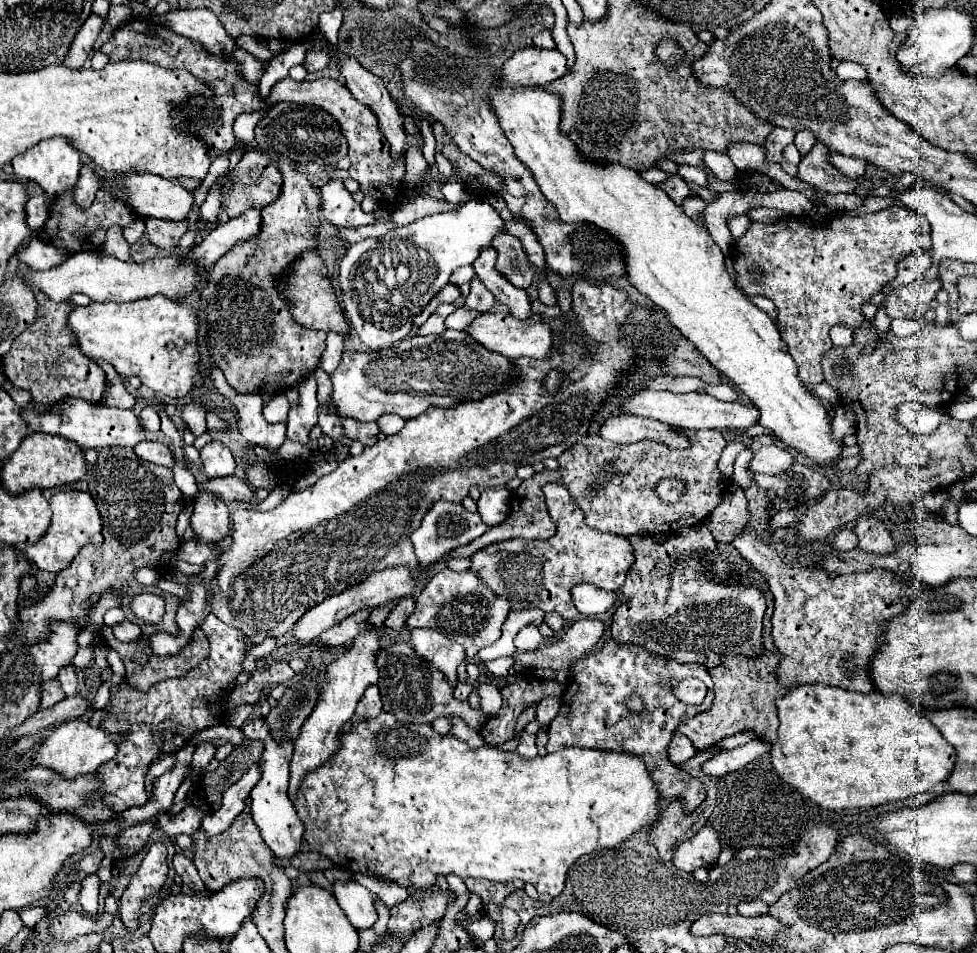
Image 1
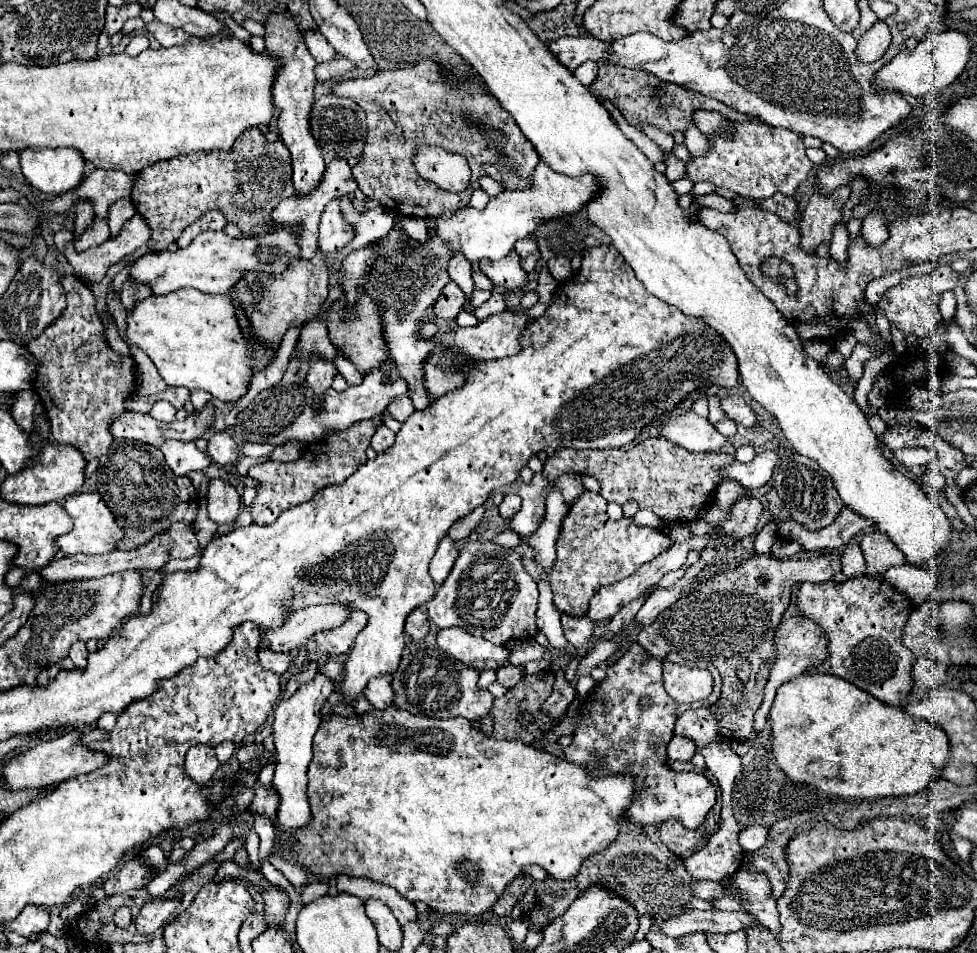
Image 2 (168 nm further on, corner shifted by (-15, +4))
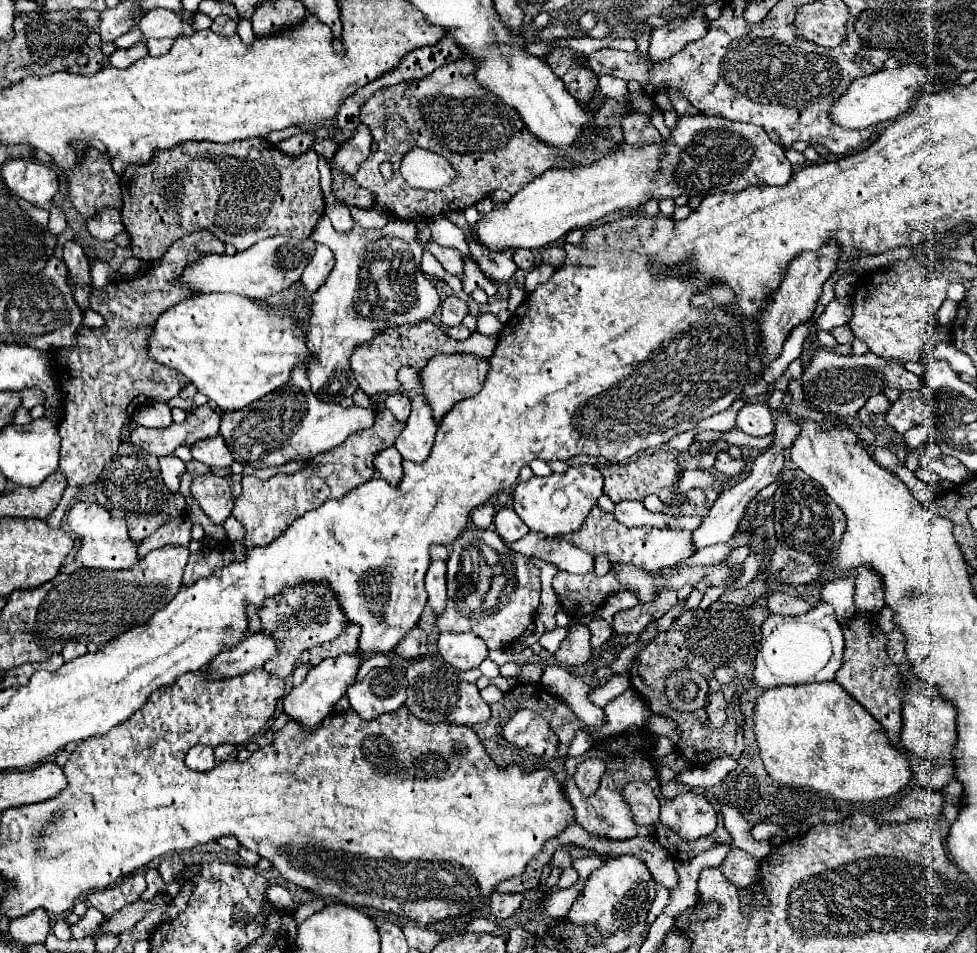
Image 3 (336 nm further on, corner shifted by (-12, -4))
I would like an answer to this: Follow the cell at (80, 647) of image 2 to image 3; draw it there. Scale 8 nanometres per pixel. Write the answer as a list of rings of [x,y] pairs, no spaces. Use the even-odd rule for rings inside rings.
[[[69,640],[69,642],[65,644],[65,648],[63,648],[61,654],[63,654],[65,662],[71,662],[71,660],[75,660],[77,656],[87,654],[87,646],[81,644],[81,642],[77,642],[77,640]]]

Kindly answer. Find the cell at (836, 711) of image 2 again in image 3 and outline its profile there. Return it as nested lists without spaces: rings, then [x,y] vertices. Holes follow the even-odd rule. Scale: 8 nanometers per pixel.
[[[837,682],[777,686],[757,698],[753,716],[761,760],[769,776],[779,784],[813,788],[845,802],[875,802],[901,792],[913,776],[911,754],[903,746],[895,748],[883,726],[877,724],[877,720],[873,720],[873,716]]]

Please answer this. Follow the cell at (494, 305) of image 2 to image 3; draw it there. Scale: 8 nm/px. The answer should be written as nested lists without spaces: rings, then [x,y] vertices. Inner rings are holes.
[[[483,312],[479,314],[479,320],[477,320],[477,332],[481,334],[487,334],[487,336],[499,336],[503,330],[503,324],[499,322],[499,318],[491,312]]]

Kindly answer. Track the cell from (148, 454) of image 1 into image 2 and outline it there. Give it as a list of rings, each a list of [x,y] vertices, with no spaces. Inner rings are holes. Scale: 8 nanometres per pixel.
[[[168,440],[160,446],[160,450],[166,458],[166,464],[172,468],[176,476],[186,476],[192,470],[204,470],[210,464],[206,452],[198,450],[194,442]]]

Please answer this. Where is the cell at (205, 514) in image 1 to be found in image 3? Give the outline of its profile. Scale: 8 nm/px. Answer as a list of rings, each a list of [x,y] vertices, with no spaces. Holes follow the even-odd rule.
[[[215,474],[199,476],[191,484],[191,494],[215,524],[223,524],[233,512],[233,490],[227,478]]]

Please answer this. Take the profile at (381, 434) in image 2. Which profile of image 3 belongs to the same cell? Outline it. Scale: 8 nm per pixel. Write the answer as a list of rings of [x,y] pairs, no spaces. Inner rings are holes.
[[[389,446],[383,452],[377,452],[373,458],[375,468],[381,472],[381,478],[385,478],[389,484],[397,486],[401,476],[403,476],[403,468],[401,468],[401,454],[397,452],[397,448]]]

